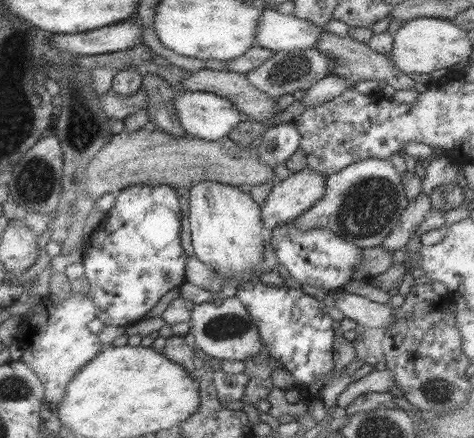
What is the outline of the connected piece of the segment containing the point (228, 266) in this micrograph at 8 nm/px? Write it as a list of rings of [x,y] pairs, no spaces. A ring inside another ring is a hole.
[[[204,181],[190,186],[189,191],[191,242],[196,257],[228,280],[260,280],[256,268],[264,260],[264,247],[269,237],[260,219],[261,205],[251,194],[230,184]]]

